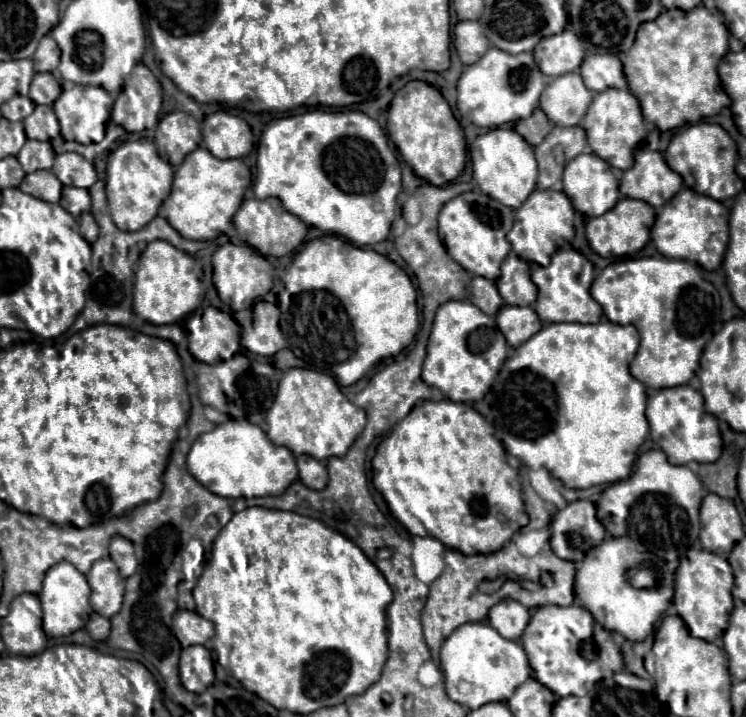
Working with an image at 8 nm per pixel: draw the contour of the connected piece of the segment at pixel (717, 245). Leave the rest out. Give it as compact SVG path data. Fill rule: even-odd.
M684 187L658 211L650 235L664 257L692 261L706 271L714 271L720 267L728 245L728 209L720 201Z

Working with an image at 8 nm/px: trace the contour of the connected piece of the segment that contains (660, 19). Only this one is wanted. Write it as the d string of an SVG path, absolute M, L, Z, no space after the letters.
M704 5L694 7L692 11L670 9L660 13L654 21L642 23L636 35L636 43L626 55L624 73L628 87L638 97L644 119L658 125L658 129L668 131L682 127L686 123L698 123L704 117L718 115L724 107L730 107L730 97L724 93L718 77L718 63L728 51L728 29L722 23L720 13L708 13Z

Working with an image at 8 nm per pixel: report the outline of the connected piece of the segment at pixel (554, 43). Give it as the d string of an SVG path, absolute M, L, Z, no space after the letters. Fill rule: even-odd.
M566 29L554 37L544 37L534 49L534 59L544 75L556 77L580 67L584 59L584 47L576 33Z

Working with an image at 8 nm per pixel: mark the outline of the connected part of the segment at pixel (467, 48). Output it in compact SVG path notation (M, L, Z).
M460 21L454 27L454 47L464 65L472 65L488 51L490 43L482 33L482 25L478 21Z

